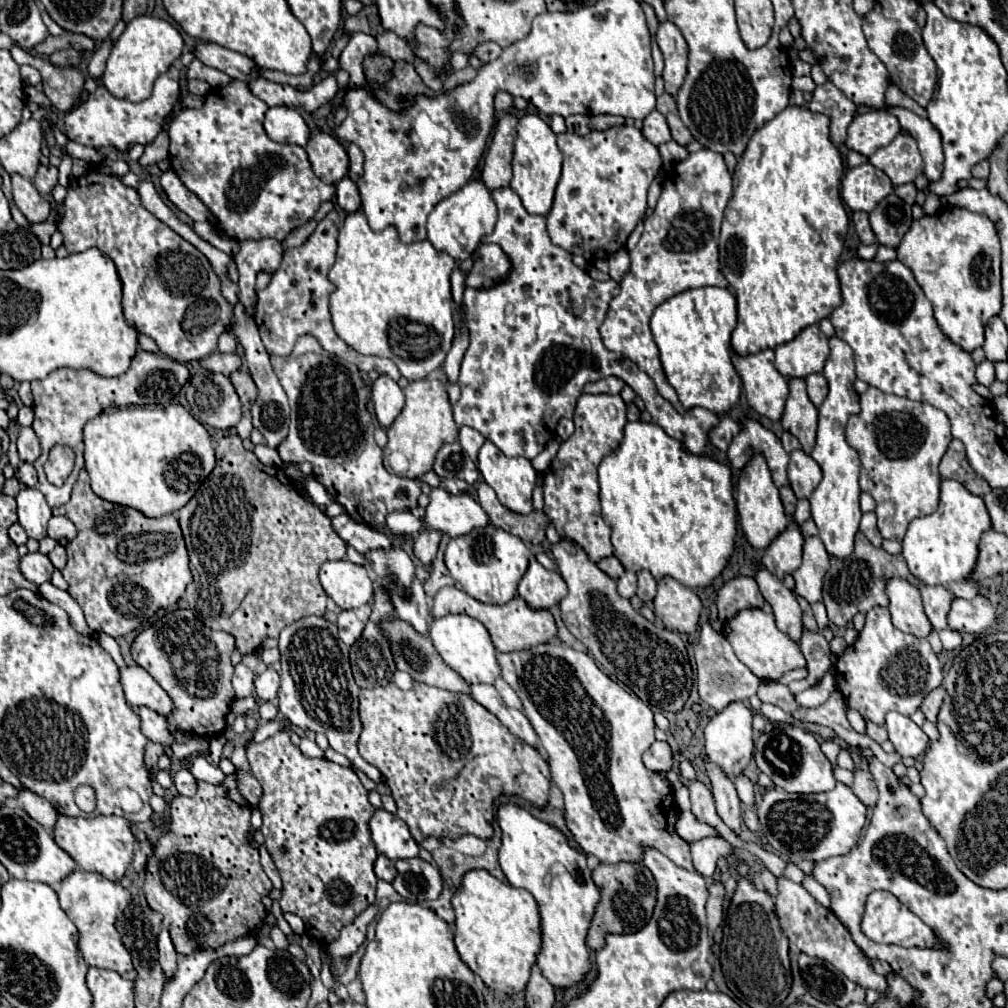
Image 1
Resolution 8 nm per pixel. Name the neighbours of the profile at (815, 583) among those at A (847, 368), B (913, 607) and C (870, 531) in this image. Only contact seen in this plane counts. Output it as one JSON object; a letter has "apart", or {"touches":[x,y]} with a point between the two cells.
{"A":{"touches":[824,546]},"B":"apart","C":"apart"}

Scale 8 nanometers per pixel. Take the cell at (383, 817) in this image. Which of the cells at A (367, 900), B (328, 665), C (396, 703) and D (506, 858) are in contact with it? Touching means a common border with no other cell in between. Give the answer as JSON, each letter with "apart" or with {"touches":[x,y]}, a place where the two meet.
{"A":{"touches":[370,833]},"B":"apart","C":{"touches":[408,828]},"D":"apart"}

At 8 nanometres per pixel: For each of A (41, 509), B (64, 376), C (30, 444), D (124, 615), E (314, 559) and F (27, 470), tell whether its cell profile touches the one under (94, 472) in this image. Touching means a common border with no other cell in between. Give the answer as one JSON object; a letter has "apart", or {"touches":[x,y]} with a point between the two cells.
{"A":"apart","B":{"touches":[108,410]},"C":"apart","D":{"touches":[121,504]},"E":{"touches":[203,480]},"F":"apart"}

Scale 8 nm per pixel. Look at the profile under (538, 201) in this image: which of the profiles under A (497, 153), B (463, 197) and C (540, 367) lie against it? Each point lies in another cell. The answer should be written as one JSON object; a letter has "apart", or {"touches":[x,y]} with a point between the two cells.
{"A":{"touches":[513,150]},"B":"apart","C":{"touches":[522,203]}}

